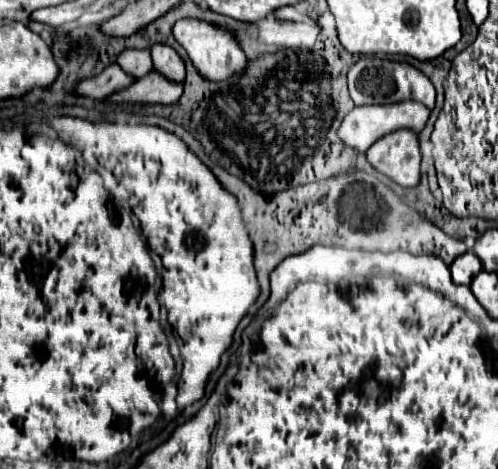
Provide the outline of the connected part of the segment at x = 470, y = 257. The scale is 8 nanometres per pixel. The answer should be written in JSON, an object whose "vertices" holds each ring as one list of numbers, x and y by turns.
{"vertices":[[466,251,464,255,454,259,454,263,450,265,450,271,452,271,454,283,470,285,470,281,482,271,482,265,480,265,478,257,472,251]]}

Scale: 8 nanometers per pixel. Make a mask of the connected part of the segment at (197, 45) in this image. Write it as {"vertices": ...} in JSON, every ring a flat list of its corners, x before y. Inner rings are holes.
{"vertices":[[180,19,174,29,174,39,184,47,188,53,194,69,206,81,228,81,240,73,246,73,246,57,240,49,238,41,232,37,230,31,224,31,212,23,196,21,196,19]]}

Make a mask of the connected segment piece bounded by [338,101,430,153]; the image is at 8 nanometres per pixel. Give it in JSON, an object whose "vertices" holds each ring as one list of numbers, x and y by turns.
{"vertices":[[404,101,394,105,362,105,362,107,354,107,342,119,342,125,338,127,338,137,340,141,344,141,344,145,352,147,354,151,366,153,366,149,370,149,370,145,374,145,374,141,378,141,378,137,386,133,394,133,398,129,410,129,414,133,420,133,428,117,430,117,430,111,418,101]]}

